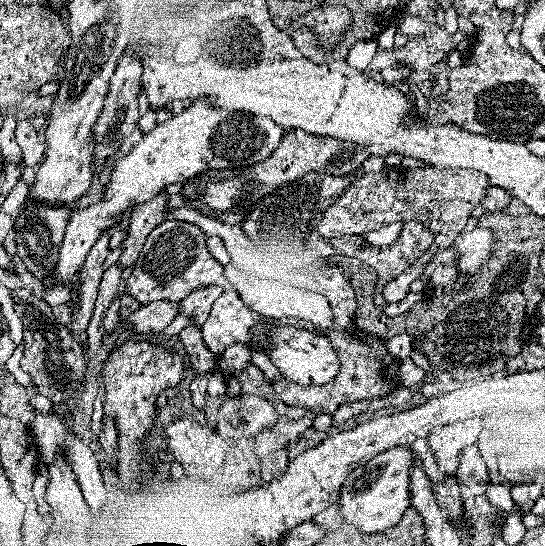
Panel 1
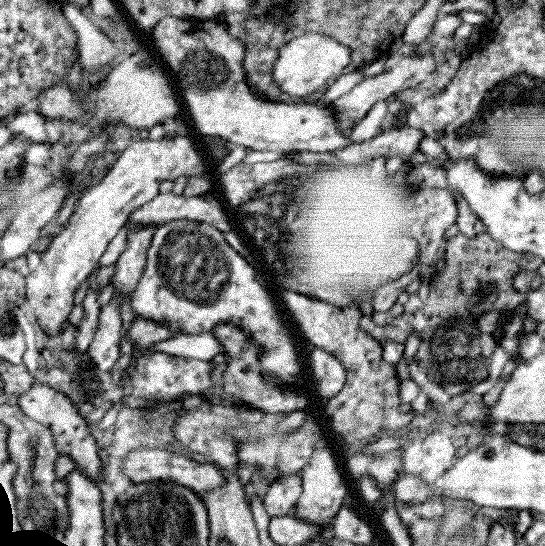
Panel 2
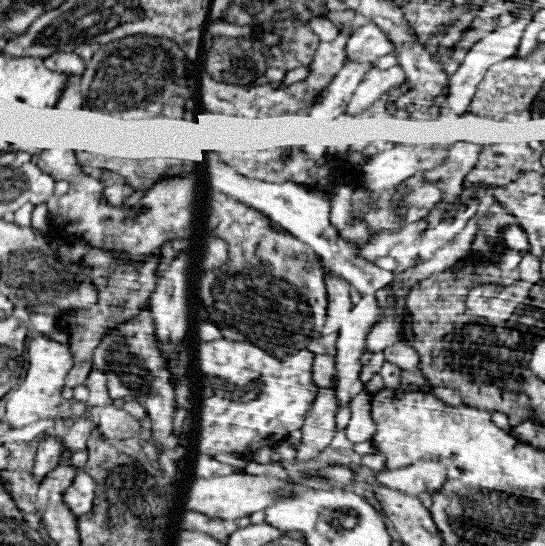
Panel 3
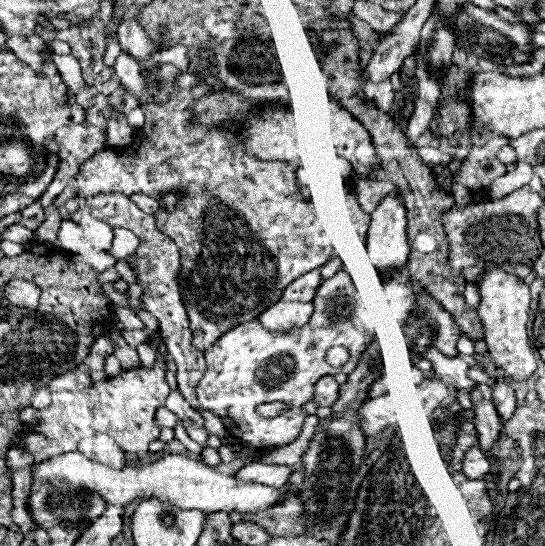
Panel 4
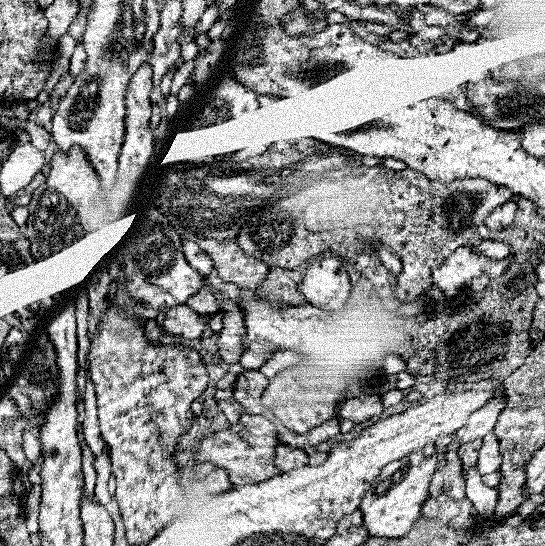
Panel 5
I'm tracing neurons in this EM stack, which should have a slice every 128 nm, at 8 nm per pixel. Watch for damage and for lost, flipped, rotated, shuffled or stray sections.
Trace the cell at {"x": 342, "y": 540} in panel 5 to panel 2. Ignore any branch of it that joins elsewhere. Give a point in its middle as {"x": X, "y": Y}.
{"x": 288, "y": 531}

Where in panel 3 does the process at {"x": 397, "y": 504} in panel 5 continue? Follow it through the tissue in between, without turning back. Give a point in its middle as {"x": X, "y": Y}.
{"x": 345, "y": 530}

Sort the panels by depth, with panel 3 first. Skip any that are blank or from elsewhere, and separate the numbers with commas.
3, 4, 2, 1, 5

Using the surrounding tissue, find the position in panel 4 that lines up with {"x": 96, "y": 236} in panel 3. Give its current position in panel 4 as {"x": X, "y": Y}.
{"x": 461, "y": 203}

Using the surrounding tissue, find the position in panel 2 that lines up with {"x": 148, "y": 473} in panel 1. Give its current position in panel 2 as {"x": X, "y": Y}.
{"x": 179, "y": 461}

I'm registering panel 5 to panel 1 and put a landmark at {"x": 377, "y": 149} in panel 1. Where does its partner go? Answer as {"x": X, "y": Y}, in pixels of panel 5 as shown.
{"x": 378, "y": 154}

